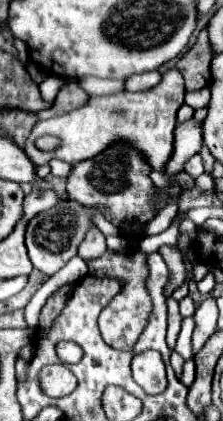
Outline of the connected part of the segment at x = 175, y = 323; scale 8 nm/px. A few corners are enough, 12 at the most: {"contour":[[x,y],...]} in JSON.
{"contour":[[168,298],[168,346],[174,348],[182,326],[178,302]]}

